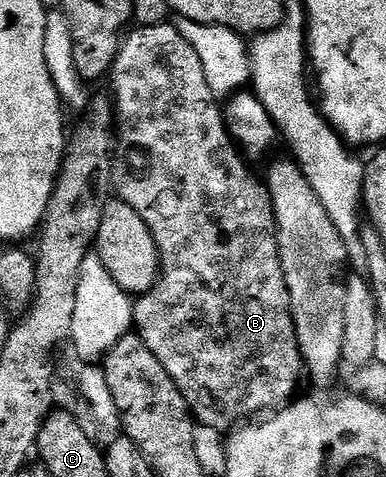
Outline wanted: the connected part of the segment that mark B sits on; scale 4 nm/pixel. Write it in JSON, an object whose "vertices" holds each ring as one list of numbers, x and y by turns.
{"vertices":[[178,25,139,26,132,29,122,39,119,54,115,57,115,63,111,65,109,71,110,78,111,86,115,89,113,110,117,115,117,149,113,154,110,181,115,182,115,190,119,193,116,194,118,201,129,204,129,208,133,208,133,212,137,212,137,216,141,216,141,220,145,220,145,224,151,230,155,247,159,249,159,278,155,281,153,289,134,303,134,329,139,329,136,330,137,337,146,344,149,352,153,352,153,356,157,356,157,360,163,365,165,372,169,372,175,386,183,394,183,399,187,401,187,409,191,411,192,415,200,423,203,421,205,425,212,426,215,430,228,429,227,431,230,431,232,428,259,416,254,416,254,414,259,414,262,410,271,412,290,403,297,394,295,385,299,382,301,355,299,343,295,341,295,322,291,319,291,301,287,295,287,285,279,259,279,245,275,235,275,213,271,207,271,196,267,192,266,185,260,179,258,182,251,175,250,168,246,166,248,163,245,161,244,155,230,141,227,141,228,143,191,142,188,146,175,146,175,134,226,135,228,133,224,107,213,92,213,88,209,88,209,80,205,80,205,68,201,68,201,60,197,60,197,52,193,52,189,40,185,40,185,36,181,36]]}

